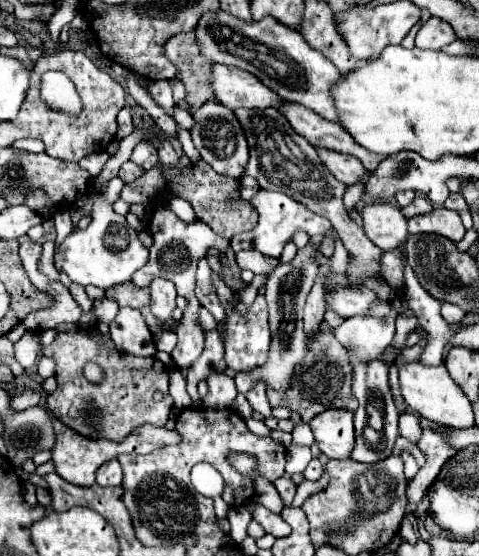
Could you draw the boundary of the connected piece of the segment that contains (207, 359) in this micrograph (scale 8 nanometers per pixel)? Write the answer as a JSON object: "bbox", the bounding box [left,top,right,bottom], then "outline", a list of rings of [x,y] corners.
{"bbox":[186,329,226,403],"outline":[[[214,329],[214,331],[206,331],[204,353],[202,353],[200,359],[188,369],[188,375],[186,375],[190,397],[192,397],[196,403],[200,403],[200,397],[198,397],[198,391],[196,391],[198,381],[206,379],[210,373],[218,373],[218,371],[224,371],[224,369],[226,369],[226,363],[224,363],[224,347],[222,347],[220,333],[218,333],[216,329]]]}

